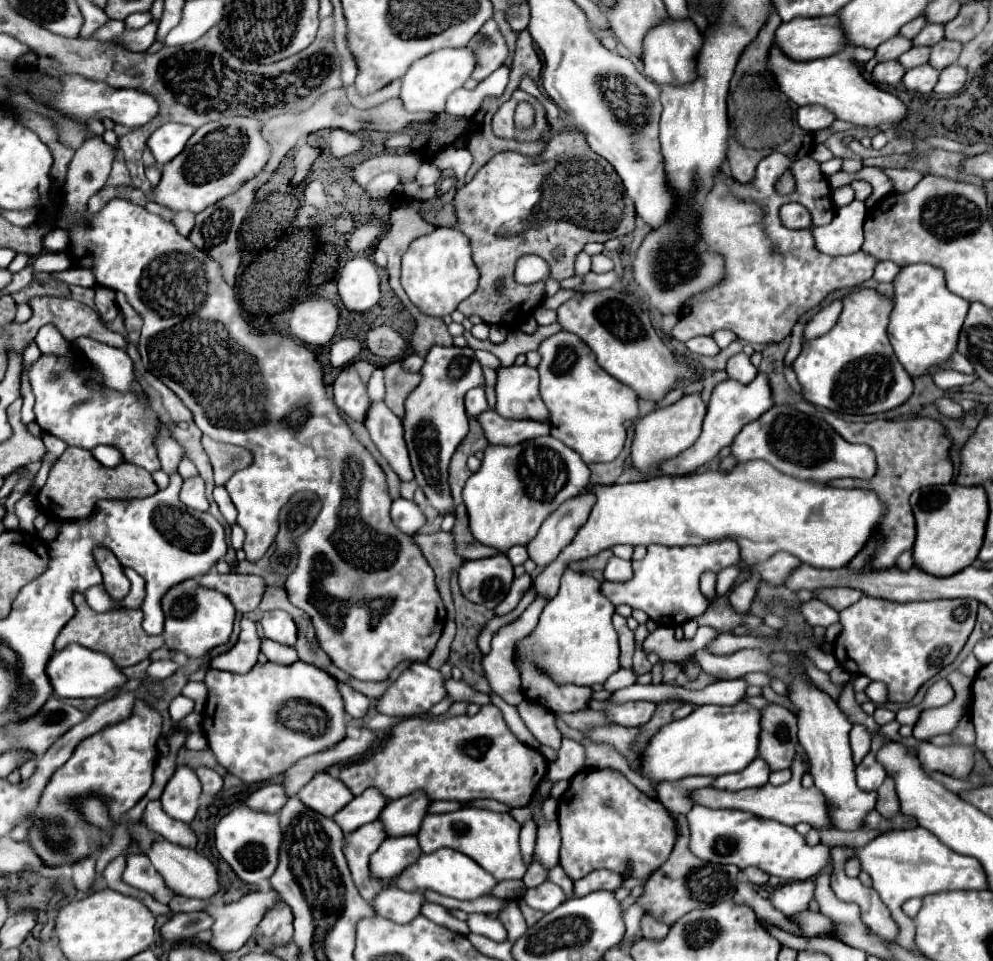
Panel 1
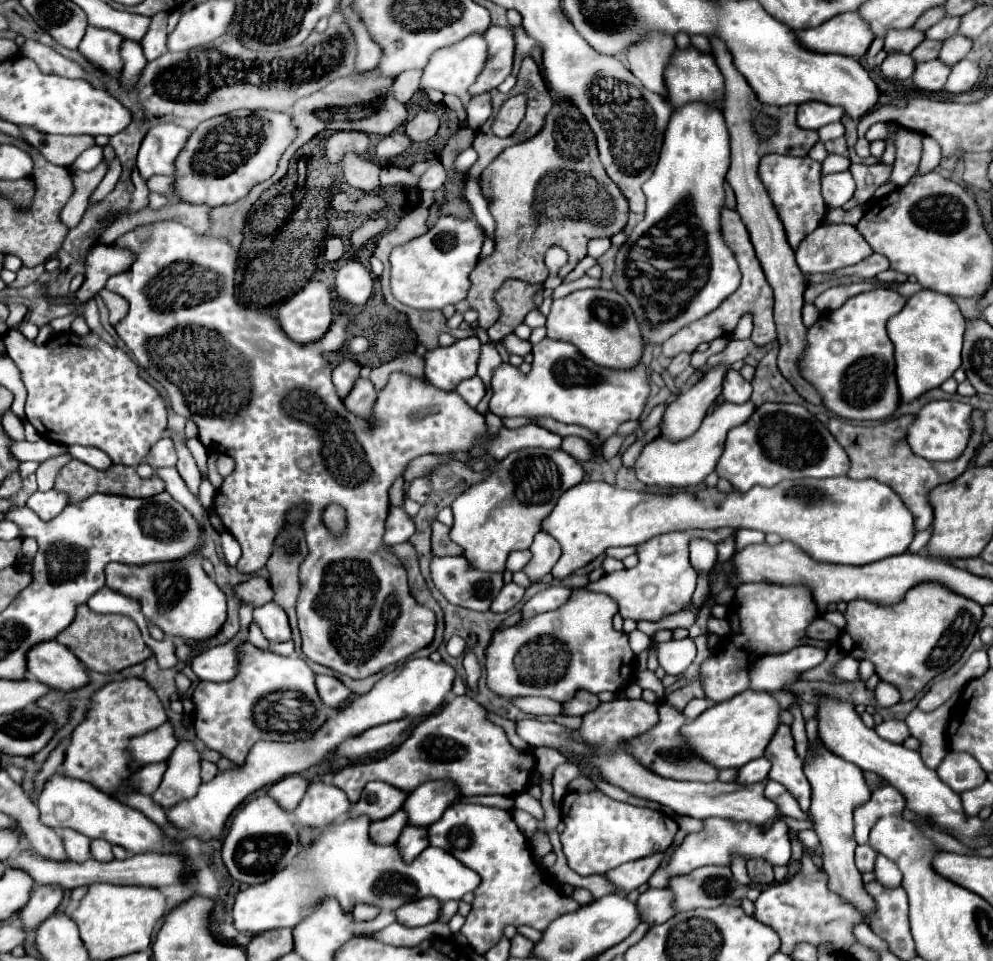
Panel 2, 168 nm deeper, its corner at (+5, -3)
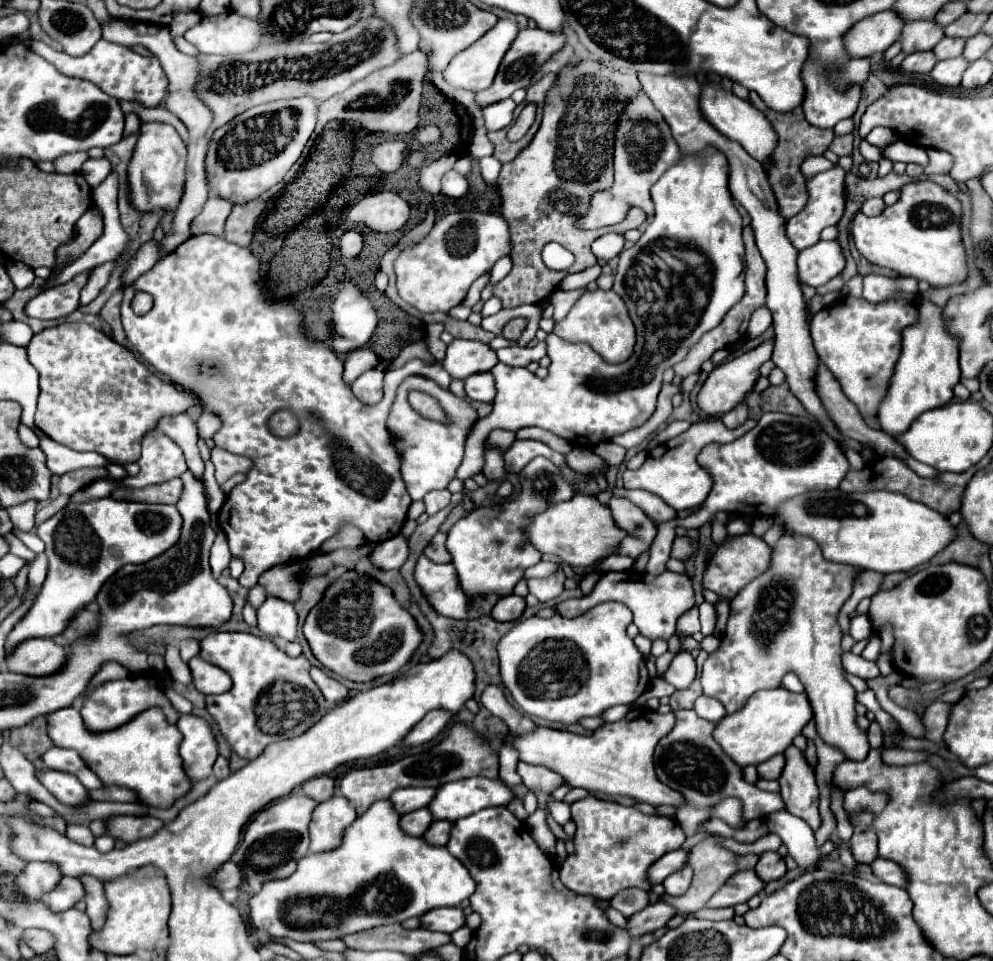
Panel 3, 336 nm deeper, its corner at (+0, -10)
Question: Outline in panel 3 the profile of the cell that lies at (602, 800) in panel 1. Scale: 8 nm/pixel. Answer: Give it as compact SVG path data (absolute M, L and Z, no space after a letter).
M587 797L571 805L571 817L577 825L575 851L561 865L559 875L565 887L581 895L611 899L625 887L645 887L645 871L665 853L679 849L685 833L675 819L649 817L633 807L613 801Z

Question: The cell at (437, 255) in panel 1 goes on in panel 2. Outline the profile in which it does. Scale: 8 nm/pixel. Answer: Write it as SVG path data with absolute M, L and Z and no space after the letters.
M442 216L422 236L396 246L390 254L392 294L402 304L418 310L442 310L448 304L458 304L470 290L470 272L478 264L478 254L484 244L484 228L478 220L460 220Z

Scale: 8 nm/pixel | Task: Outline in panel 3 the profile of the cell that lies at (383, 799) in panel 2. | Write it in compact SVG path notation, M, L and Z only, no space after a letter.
M415 787L415 789L399 789L399 791L393 791L389 801L393 805L395 811L399 811L399 815L405 815L409 811L415 811L415 809L421 809L421 807L427 807L427 803L431 801L431 795L435 795L435 791L427 789L427 787Z

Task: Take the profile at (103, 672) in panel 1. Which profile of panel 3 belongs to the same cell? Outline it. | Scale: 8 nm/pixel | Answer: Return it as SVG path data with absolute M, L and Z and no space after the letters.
M29 639L7 657L9 671L33 677L53 675L61 671L65 663L67 651L53 639Z

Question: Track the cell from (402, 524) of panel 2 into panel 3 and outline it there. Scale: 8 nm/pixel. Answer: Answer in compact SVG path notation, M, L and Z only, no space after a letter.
M399 533L387 541L377 543L377 547L371 553L371 561L381 569L399 569L409 555L407 539Z

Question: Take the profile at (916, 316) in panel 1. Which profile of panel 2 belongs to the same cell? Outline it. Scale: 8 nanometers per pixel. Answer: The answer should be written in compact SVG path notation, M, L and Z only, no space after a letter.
M922 290L914 294L906 306L888 320L888 336L894 344L896 356L896 382L900 392L900 404L908 404L924 392L938 388L960 368L962 336L966 320L960 314L956 302L934 290Z

